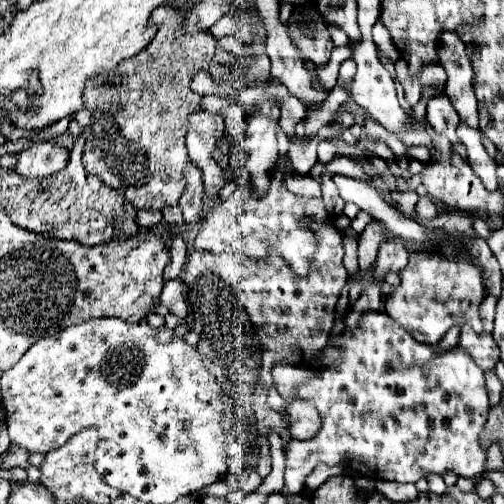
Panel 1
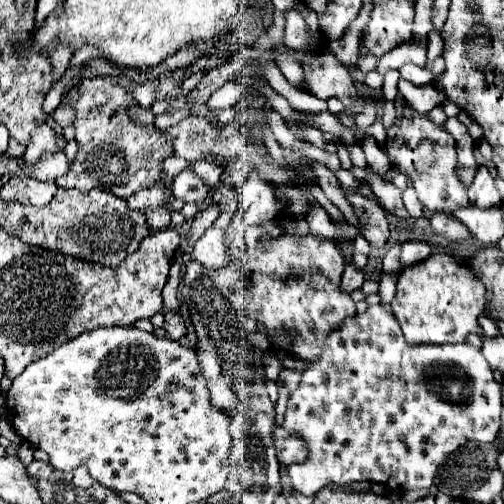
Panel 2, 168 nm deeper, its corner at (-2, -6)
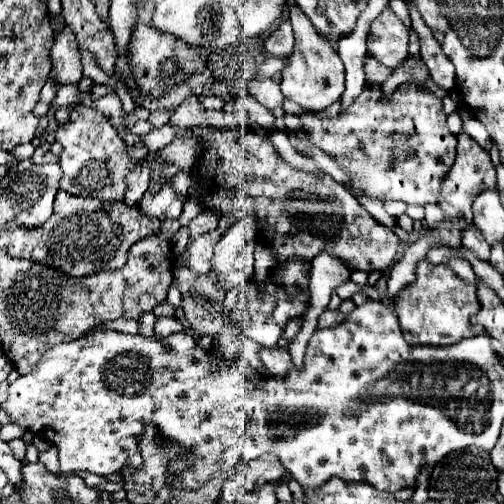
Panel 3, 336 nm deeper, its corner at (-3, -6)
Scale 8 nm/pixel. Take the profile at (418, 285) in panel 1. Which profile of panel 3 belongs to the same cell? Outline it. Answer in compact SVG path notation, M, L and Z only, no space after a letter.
M432 267L422 279L406 285L394 297L394 309L400 319L404 339L412 345L454 345L462 339L484 333L480 325L472 325L470 317L480 309L476 287L464 283L450 267Z

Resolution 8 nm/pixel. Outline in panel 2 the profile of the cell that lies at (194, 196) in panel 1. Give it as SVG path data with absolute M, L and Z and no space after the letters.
M183 169L173 179L173 193L183 203L201 203L201 201L205 201L209 187L197 173L193 173L191 169Z

